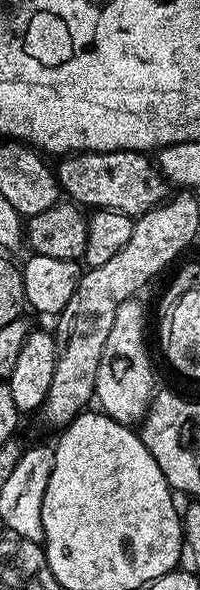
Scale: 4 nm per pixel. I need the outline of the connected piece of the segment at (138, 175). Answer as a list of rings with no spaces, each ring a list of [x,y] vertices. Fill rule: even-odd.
[[[121,149],[107,153],[71,153],[59,165],[56,165],[58,188],[66,193],[71,202],[87,210],[111,209],[129,217],[139,215],[156,208],[167,200],[168,182],[161,169],[145,152],[137,149]]]

